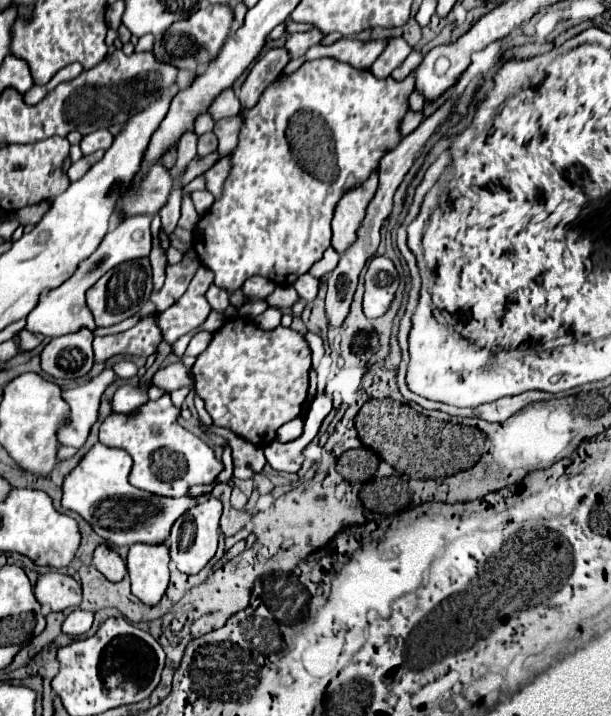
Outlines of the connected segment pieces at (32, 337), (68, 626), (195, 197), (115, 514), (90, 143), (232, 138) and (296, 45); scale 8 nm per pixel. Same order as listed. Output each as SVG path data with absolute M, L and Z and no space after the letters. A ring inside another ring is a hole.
M28 330L20 332L20 350L34 350L36 346L40 346L44 342L44 336L32 334Z
M74 610L66 622L62 624L62 632L68 634L68 636L80 636L80 634L86 634L92 626L92 616L90 612L84 612L84 610Z
M207 190L194 191L191 193L191 198L199 215L206 212L215 201L214 196Z
M94 444L92 450L82 458L82 462L66 476L64 480L64 496L62 506L66 510L78 512L92 528L94 532L104 538L106 542L112 542L116 546L130 546L130 544L164 544L170 536L172 524L178 520L178 516L186 514L190 508L194 508L202 496L182 496L182 498L162 498L154 496L150 492L142 492L140 488L134 488L128 482L132 460L124 450L108 448L104 444ZM172 508L172 516L164 514Z
M98 130L98 132L84 136L82 142L80 142L80 148L82 148L84 154L94 154L96 150L110 148L112 140L114 140L114 134L110 130Z
M242 114L222 118L214 126L214 134L218 136L218 154L226 156L230 150L234 150L234 144L238 144L238 130L242 128Z
M312 30L312 32L304 32L304 34L292 34L292 38L286 42L286 50L288 50L290 58L294 60L294 58L304 56L304 52L306 52L310 46L318 44L322 36L324 36L324 34L322 34L320 30Z

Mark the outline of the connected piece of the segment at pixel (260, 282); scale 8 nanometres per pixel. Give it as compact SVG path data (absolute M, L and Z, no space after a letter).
M252 276L250 280L246 280L246 284L242 284L242 292L246 300L264 300L274 292L276 284L272 280L266 280L262 276Z

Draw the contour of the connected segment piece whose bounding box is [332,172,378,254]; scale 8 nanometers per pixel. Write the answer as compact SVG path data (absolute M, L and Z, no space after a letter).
M374 172L362 186L346 192L344 198L338 202L332 220L332 246L338 254L346 252L346 248L350 248L350 244L354 244L354 240L358 238L358 228L366 216L366 208L374 198L376 190L378 174Z

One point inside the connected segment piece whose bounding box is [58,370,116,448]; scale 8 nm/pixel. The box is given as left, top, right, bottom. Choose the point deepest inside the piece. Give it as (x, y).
(84, 401)

